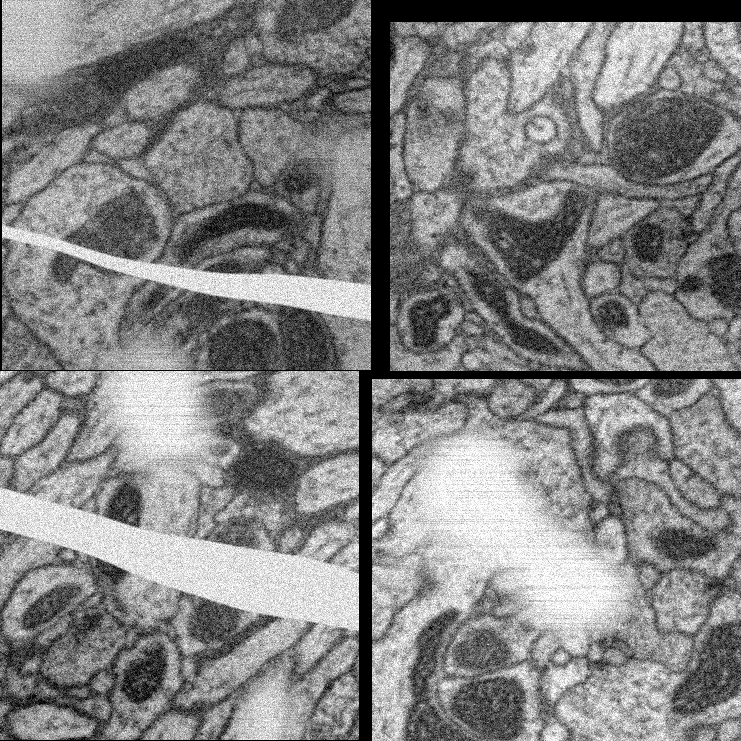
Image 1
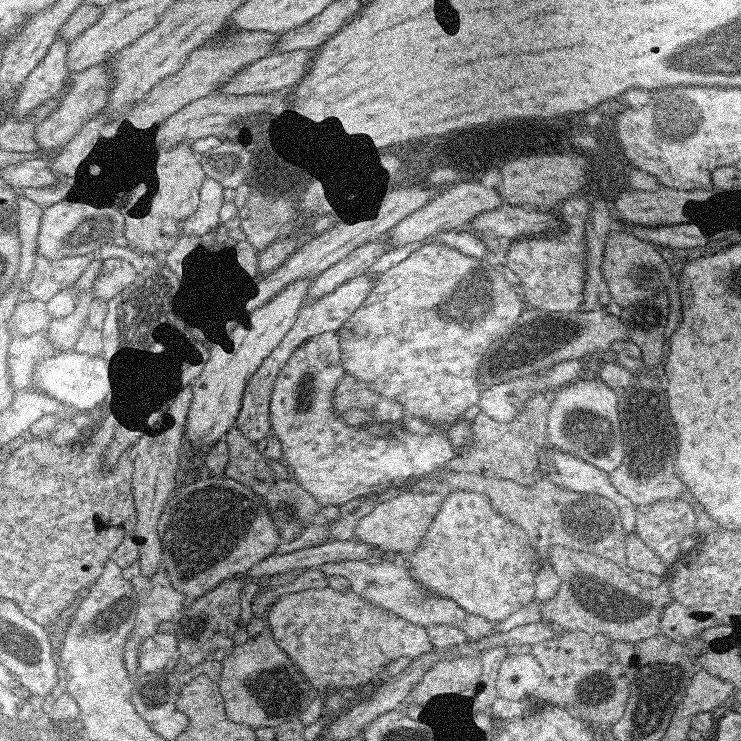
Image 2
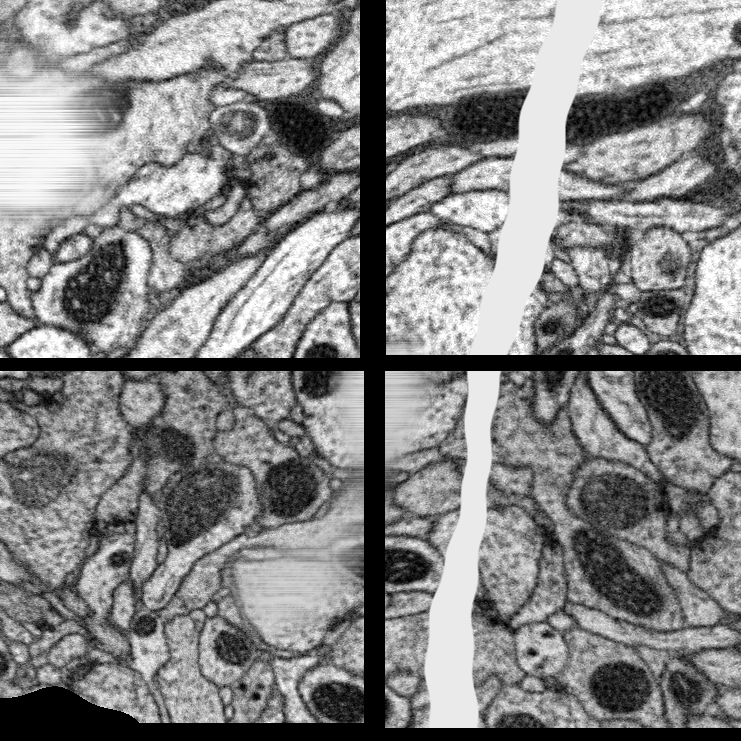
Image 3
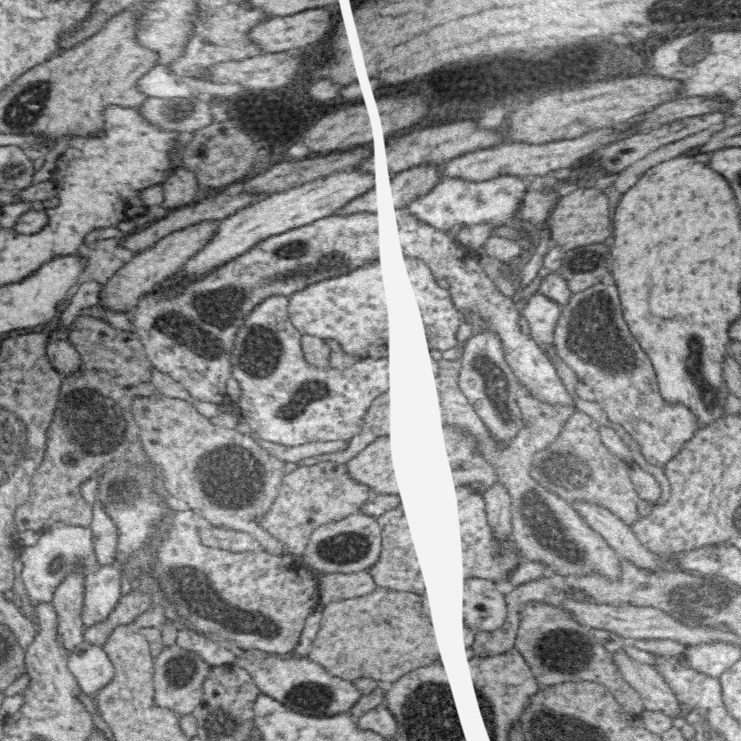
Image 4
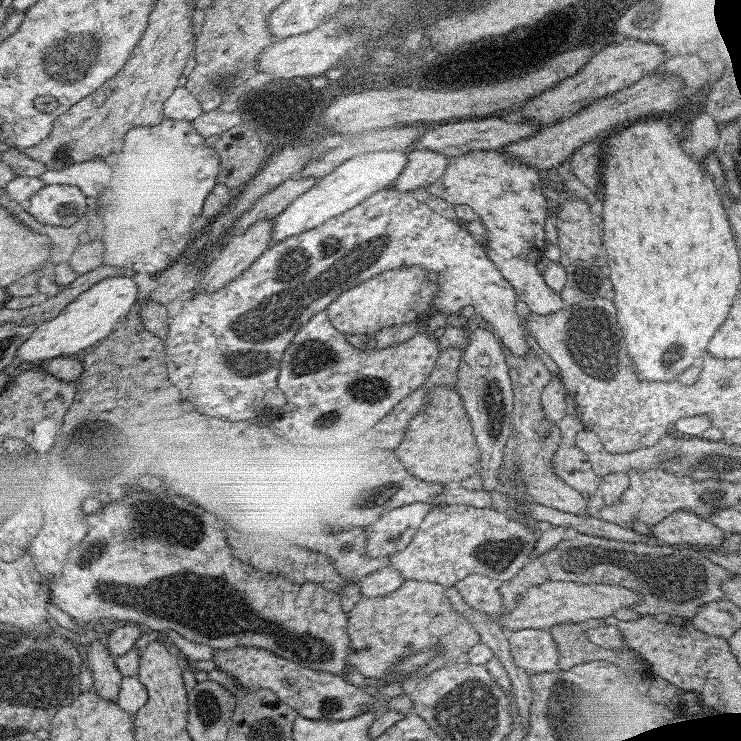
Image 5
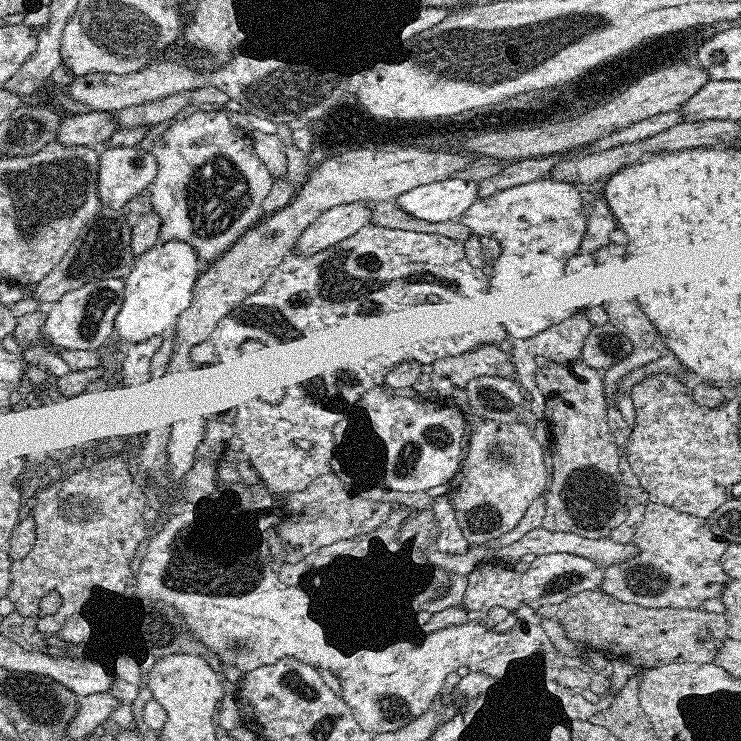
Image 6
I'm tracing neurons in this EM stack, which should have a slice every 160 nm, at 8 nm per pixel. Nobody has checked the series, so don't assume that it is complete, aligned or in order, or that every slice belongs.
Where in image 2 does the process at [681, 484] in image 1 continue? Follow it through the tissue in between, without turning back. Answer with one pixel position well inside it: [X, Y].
[641, 558]

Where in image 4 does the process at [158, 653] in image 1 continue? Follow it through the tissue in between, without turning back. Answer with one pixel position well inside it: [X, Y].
[99, 181]

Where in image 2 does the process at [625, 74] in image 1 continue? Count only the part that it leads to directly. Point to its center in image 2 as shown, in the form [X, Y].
[217, 394]

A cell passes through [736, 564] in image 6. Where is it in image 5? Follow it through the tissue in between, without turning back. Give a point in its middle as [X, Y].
[687, 528]

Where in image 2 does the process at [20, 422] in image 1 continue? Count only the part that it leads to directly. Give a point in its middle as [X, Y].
[47, 78]

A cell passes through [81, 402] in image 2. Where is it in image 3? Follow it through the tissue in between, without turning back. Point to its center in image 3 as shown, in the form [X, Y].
[44, 353]

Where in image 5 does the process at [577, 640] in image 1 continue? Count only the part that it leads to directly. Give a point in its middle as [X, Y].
[482, 593]

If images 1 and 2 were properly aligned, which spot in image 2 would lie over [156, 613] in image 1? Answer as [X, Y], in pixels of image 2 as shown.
[161, 265]

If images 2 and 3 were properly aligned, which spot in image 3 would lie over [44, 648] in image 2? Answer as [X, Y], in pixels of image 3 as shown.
[52, 581]

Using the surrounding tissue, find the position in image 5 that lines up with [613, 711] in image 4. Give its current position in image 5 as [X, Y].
[622, 686]

